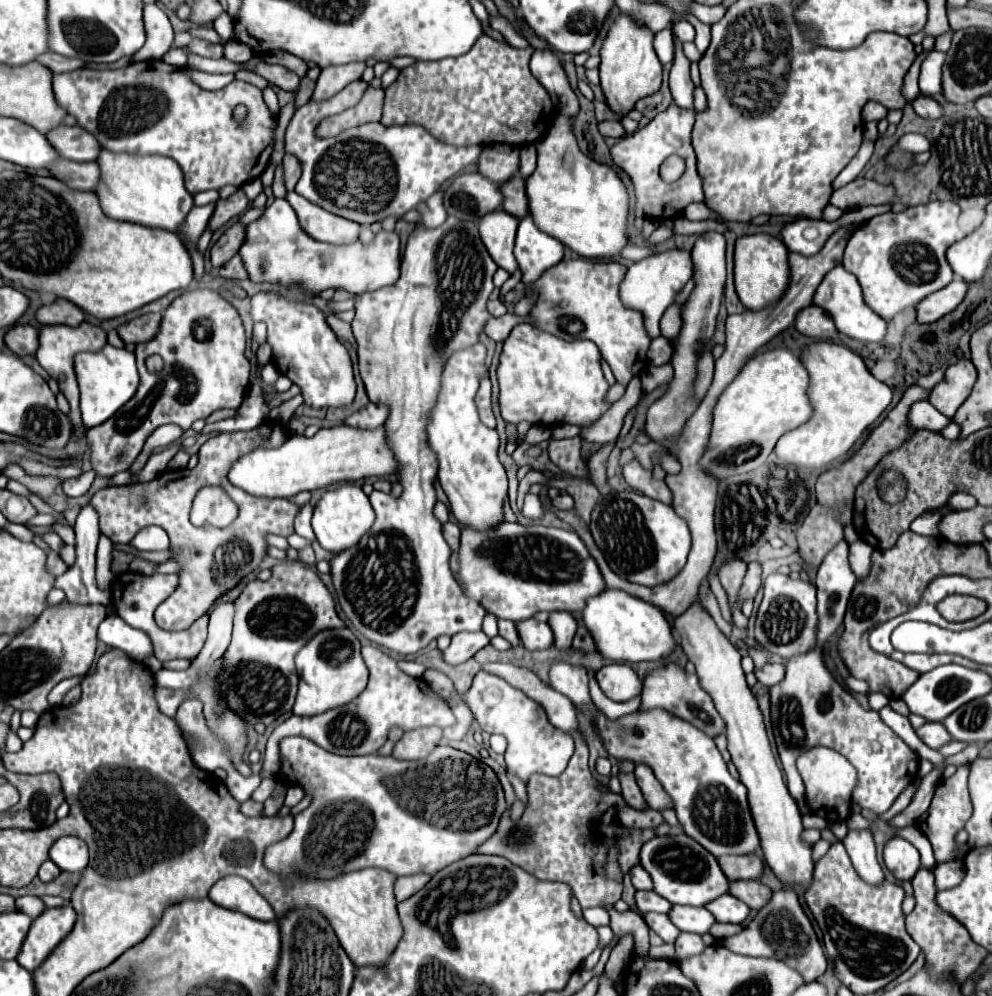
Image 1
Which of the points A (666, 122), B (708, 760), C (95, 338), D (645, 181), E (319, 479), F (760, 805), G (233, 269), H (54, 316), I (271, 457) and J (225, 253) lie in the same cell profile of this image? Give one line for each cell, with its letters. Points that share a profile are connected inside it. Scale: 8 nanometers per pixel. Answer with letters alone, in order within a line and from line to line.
A D
B
C
E I
F
G
H
J

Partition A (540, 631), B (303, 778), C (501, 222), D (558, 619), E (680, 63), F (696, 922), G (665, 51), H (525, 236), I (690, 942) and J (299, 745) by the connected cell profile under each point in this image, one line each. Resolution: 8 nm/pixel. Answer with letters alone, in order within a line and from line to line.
A
B J
C
D
E
F
G
H
I

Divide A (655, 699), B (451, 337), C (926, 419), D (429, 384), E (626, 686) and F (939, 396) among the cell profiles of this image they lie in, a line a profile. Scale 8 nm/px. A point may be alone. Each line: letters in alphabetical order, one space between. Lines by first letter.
A
B D
C
E
F

